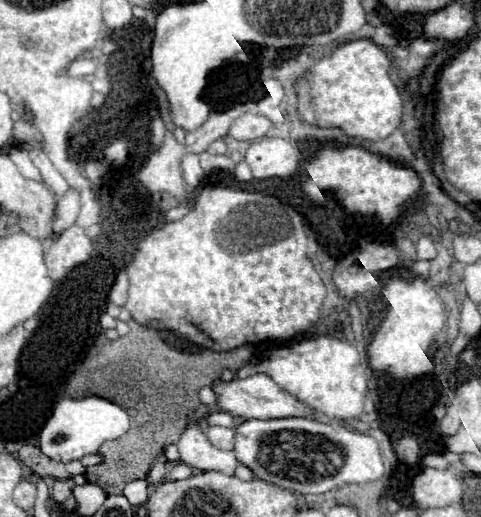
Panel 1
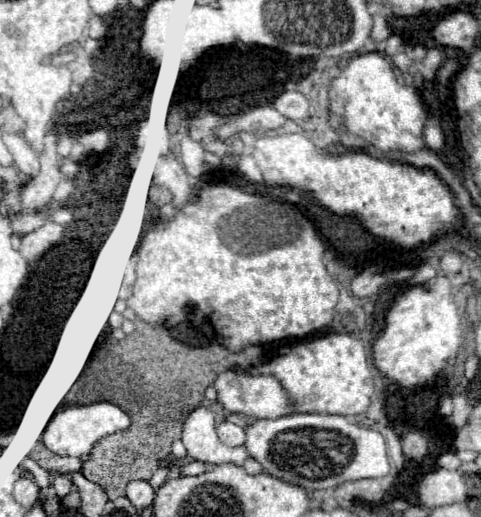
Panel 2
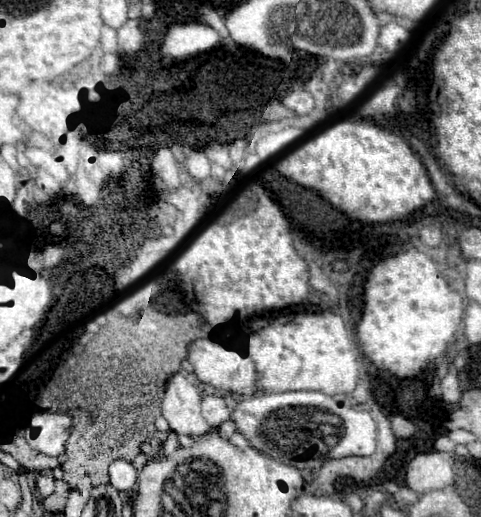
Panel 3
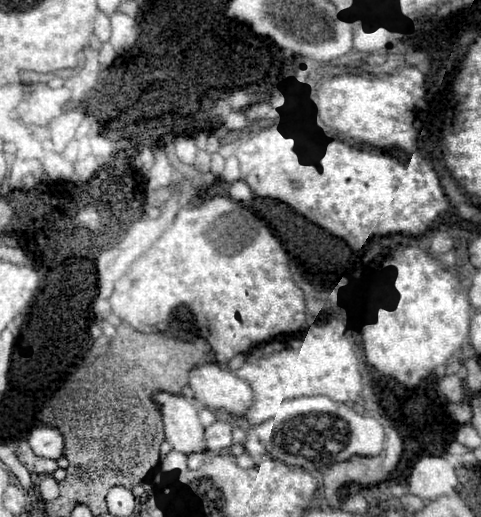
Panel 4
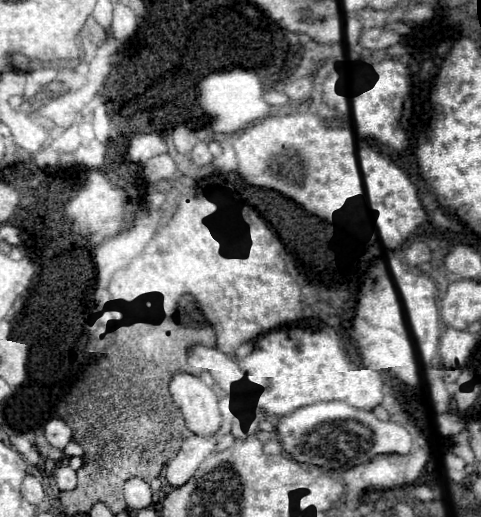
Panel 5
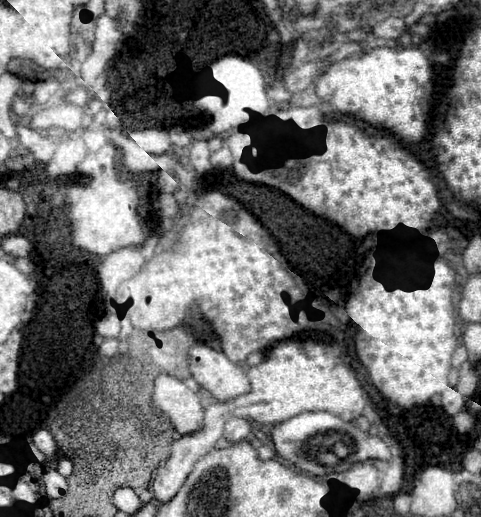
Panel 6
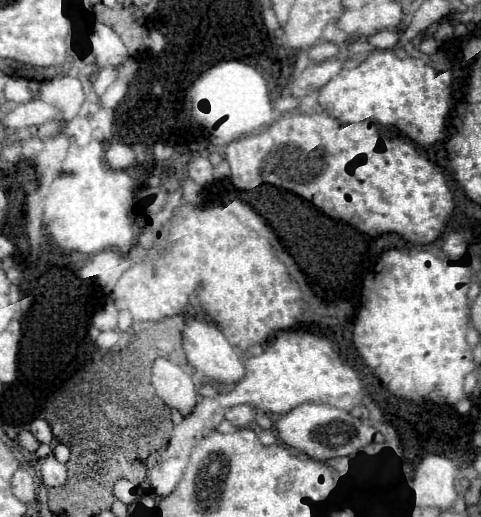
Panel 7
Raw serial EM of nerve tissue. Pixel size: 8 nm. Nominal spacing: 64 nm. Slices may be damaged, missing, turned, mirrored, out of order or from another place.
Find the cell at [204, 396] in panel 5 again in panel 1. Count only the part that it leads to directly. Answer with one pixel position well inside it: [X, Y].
[196, 451]

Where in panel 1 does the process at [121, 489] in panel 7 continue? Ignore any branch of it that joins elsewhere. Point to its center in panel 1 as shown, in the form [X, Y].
[138, 490]

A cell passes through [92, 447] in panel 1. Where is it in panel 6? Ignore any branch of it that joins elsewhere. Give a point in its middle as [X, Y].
[43, 440]

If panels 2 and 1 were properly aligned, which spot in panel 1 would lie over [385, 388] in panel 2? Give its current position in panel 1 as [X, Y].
[379, 390]

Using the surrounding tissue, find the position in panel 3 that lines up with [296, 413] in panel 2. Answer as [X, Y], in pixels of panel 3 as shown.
[279, 391]

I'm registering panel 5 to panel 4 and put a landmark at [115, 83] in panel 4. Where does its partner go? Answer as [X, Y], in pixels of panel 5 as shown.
[115, 73]

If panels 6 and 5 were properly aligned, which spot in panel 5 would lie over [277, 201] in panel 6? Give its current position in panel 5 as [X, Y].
[280, 206]

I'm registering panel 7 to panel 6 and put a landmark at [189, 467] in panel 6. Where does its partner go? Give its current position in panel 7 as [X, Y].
[189, 456]

